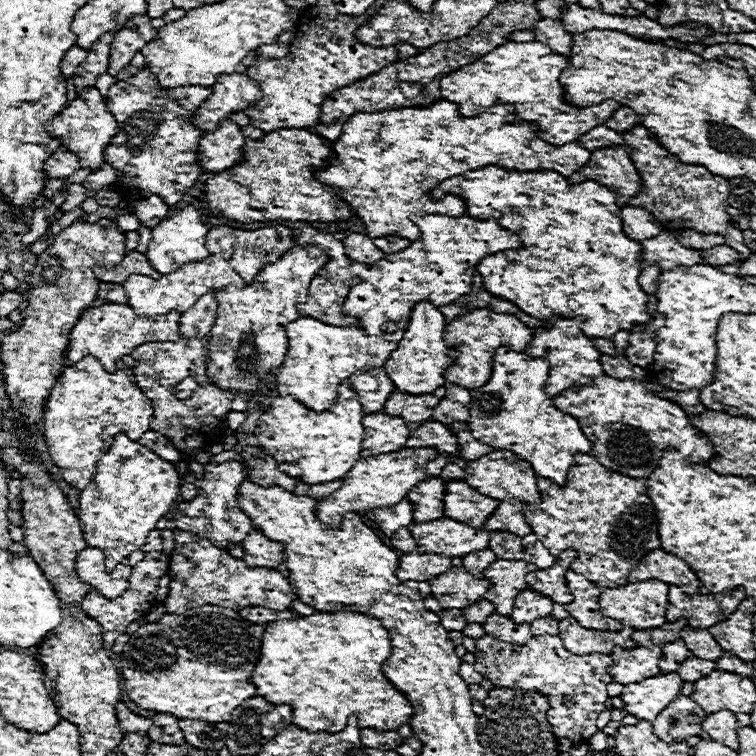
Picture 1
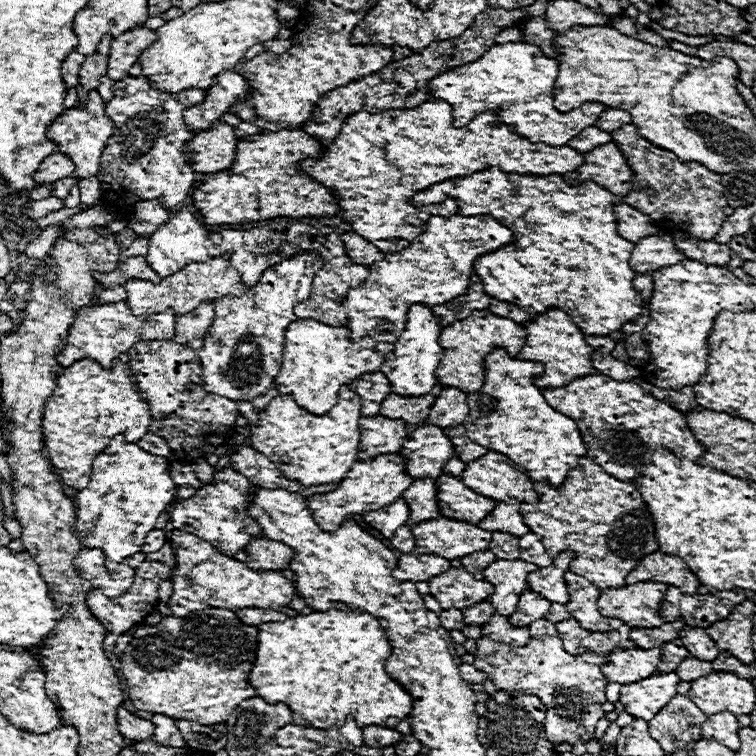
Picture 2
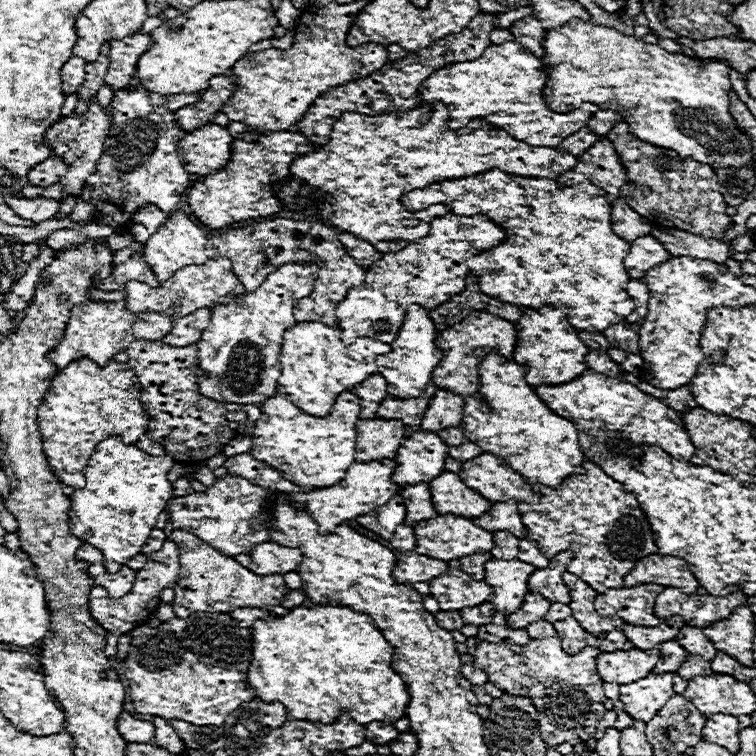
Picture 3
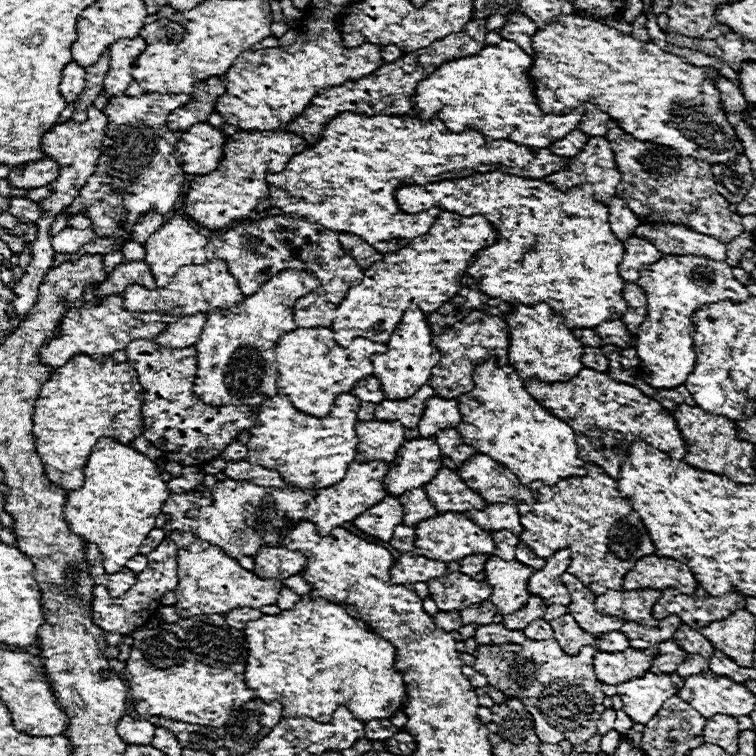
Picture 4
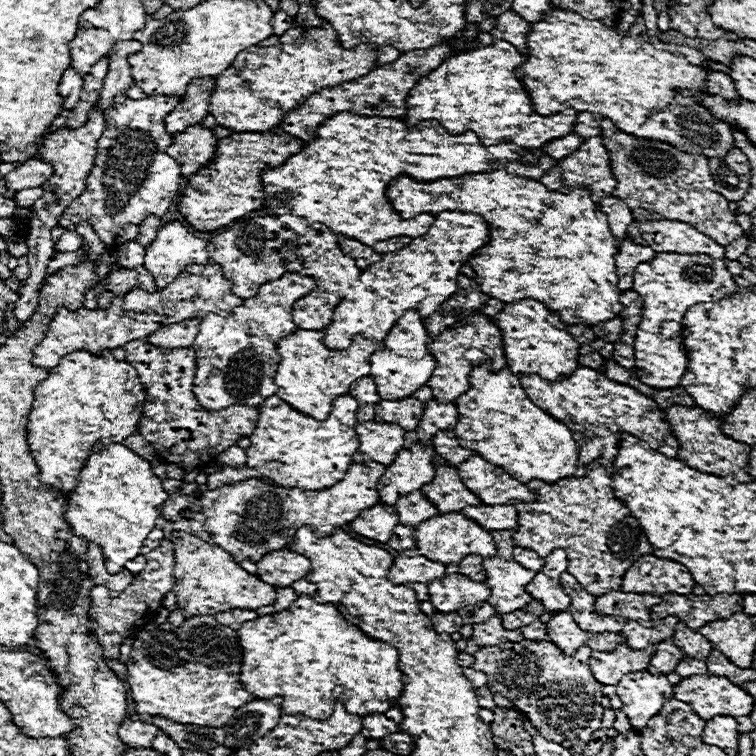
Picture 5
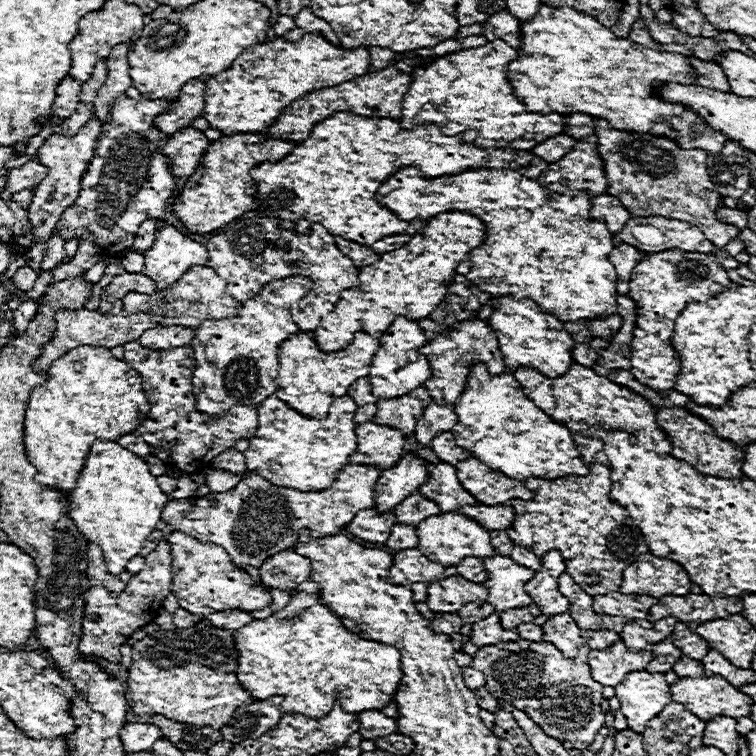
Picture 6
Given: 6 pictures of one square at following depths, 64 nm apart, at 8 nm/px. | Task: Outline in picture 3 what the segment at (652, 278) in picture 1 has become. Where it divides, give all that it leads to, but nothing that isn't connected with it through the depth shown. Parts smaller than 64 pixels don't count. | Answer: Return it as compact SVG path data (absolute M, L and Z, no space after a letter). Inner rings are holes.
M642 278L638 280L630 280L628 286L626 286L628 294L634 298L634 304L636 304L636 310L626 317L626 322L634 324L641 319L645 319L647 314L648 296L650 296L650 290L646 286L646 282Z

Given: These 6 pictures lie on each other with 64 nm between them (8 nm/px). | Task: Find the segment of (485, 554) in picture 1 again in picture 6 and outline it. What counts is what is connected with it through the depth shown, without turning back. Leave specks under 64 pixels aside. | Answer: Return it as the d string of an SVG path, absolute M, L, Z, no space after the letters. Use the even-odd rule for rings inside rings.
M476 556L464 558L464 560L456 566L456 570L458 570L460 576L464 576L464 578L470 580L470 582L482 584L484 578L488 578L486 568L484 568L484 564L482 564L482 558L476 558Z

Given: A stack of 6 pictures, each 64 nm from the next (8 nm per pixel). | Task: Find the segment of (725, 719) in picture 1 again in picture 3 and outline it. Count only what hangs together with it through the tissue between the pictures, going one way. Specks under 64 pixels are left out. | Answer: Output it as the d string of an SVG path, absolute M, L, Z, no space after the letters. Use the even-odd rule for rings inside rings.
M714 714L710 718L706 718L706 724L702 728L702 738L706 742L716 742L728 750L732 750L732 754L736 754L736 750L740 750L740 740L738 740L738 720L730 714Z

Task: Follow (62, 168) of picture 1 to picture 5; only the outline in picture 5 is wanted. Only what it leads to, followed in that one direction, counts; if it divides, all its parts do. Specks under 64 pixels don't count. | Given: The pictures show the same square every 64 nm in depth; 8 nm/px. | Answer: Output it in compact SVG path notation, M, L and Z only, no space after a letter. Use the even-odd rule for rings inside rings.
M28 160L6 174L6 188L8 190L26 190L26 188L38 188L42 186L50 176L54 174L54 168L44 160Z

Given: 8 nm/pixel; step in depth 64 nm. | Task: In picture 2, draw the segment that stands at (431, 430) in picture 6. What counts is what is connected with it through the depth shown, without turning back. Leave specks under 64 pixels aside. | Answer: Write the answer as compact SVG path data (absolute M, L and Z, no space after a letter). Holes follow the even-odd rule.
M444 386L442 394L436 398L436 404L430 410L430 416L426 424L436 424L436 426L458 426L466 420L468 416L468 402L466 394L454 386Z

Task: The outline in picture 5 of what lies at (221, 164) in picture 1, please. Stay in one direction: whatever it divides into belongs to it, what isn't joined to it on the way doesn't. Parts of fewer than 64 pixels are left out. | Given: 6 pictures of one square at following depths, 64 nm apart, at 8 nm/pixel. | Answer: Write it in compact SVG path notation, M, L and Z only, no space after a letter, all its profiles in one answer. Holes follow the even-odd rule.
M196 124L174 136L168 154L176 158L176 162L180 162L184 176L192 176L212 162L216 144L218 138L214 136L214 132L210 128Z

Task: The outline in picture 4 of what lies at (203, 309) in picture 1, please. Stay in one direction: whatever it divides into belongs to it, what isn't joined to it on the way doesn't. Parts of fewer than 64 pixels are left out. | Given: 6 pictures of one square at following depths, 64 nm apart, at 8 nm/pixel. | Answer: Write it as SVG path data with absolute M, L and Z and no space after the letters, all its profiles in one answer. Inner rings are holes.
M194 314L188 318L180 318L174 324L168 324L164 334L156 336L154 340L162 346L194 346L198 336L202 334L202 328L206 324L206 314Z

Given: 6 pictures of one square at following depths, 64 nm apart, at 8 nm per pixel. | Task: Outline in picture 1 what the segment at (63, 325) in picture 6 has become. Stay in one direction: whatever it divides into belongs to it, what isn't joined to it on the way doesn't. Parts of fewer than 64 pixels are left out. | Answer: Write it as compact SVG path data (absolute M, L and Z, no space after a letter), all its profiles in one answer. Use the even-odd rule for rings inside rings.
M104 304L98 308L88 308L76 322L76 326L70 332L68 342L68 364L80 362L84 356L94 356L102 362L102 366L108 372L116 370L116 362L122 356L130 356L132 350L136 350L140 344L146 342L176 342L182 338L180 332L180 312L172 310L168 314L146 317L138 316L130 306L126 304Z

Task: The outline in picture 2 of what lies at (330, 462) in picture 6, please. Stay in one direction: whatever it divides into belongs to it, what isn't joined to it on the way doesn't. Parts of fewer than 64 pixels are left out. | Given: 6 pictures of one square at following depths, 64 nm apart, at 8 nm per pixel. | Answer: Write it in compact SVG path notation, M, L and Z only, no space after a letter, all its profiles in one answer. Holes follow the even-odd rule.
M346 384L340 386L337 404L322 416L310 414L288 396L276 396L268 402L266 410L260 412L260 418L252 428L252 448L268 454L286 478L298 480L302 486L338 484L358 460L360 408L360 396Z

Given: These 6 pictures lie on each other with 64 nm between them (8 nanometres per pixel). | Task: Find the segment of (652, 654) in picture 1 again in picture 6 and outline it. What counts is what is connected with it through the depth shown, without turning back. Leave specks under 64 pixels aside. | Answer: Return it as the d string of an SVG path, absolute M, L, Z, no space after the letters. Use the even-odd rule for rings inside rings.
M616 642L608 650L592 650L588 654L588 664L592 678L602 686L616 686L628 672L640 672L652 660L650 650L630 652L624 642Z

